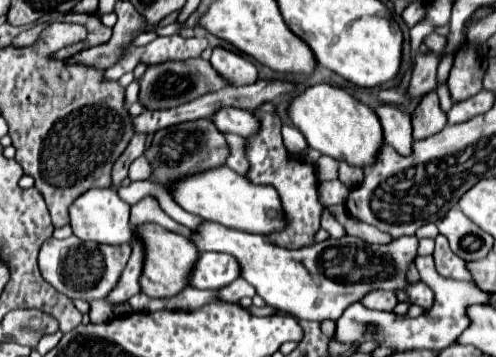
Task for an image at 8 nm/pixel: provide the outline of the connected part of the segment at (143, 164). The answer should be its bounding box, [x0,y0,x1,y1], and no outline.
[128,155,150,181]

